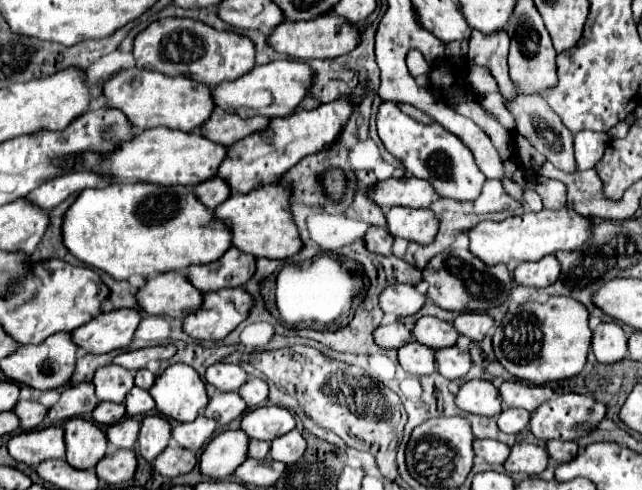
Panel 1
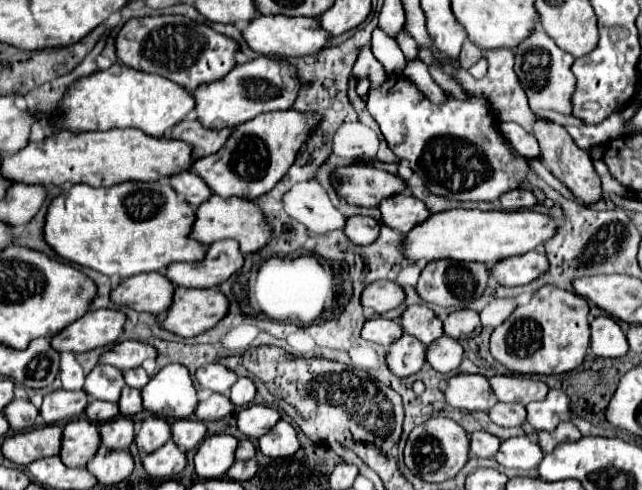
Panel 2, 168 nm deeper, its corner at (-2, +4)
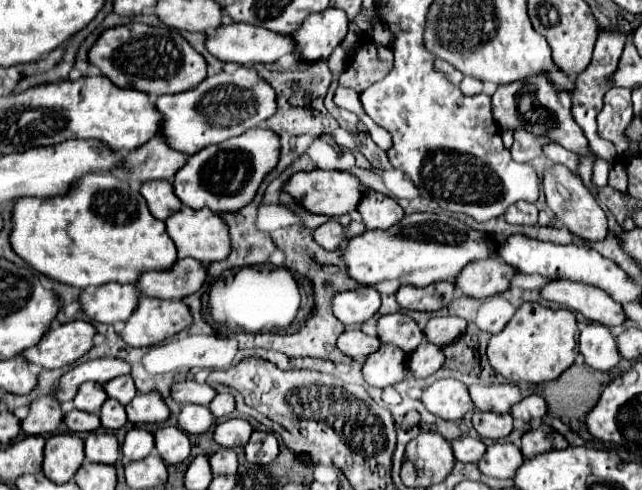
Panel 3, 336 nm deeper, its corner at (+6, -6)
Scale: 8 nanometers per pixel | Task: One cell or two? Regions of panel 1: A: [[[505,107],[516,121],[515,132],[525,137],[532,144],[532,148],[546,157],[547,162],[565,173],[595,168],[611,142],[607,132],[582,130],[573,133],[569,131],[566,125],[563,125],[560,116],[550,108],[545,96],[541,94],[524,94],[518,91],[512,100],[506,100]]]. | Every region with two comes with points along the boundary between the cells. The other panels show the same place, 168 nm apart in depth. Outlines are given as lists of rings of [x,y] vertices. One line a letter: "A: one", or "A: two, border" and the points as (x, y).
A: two, border (574, 133), (572, 135), (572, 147), (577, 171)

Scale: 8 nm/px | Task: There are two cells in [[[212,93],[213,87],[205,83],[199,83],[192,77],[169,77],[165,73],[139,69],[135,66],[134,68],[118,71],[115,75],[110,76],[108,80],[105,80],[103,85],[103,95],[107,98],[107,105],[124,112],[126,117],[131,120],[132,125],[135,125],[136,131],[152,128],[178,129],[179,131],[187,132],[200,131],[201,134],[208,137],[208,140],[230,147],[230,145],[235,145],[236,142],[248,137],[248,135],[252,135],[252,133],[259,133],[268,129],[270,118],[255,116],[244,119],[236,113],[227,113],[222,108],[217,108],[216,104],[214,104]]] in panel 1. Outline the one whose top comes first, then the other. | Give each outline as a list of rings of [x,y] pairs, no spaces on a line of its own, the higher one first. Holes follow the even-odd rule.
[[[135,66],[134,68],[118,71],[115,75],[110,76],[108,80],[105,80],[103,85],[103,95],[107,98],[107,105],[124,112],[126,117],[131,120],[132,125],[135,125],[136,131],[152,128],[178,129],[187,132],[200,131],[201,126],[204,126],[205,121],[208,121],[211,113],[217,108],[212,93],[213,87],[205,83],[199,83],[192,77],[169,77],[165,73],[139,69]]]
[[[215,108],[208,121],[201,126],[200,132],[208,137],[208,140],[230,147],[252,133],[263,132],[269,125],[268,117],[255,116],[244,119],[236,113],[227,113],[222,108]]]

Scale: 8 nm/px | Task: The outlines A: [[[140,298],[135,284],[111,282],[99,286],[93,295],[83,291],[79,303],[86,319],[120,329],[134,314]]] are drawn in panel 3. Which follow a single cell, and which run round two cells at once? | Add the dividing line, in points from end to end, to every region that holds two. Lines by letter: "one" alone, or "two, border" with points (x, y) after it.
A: one

